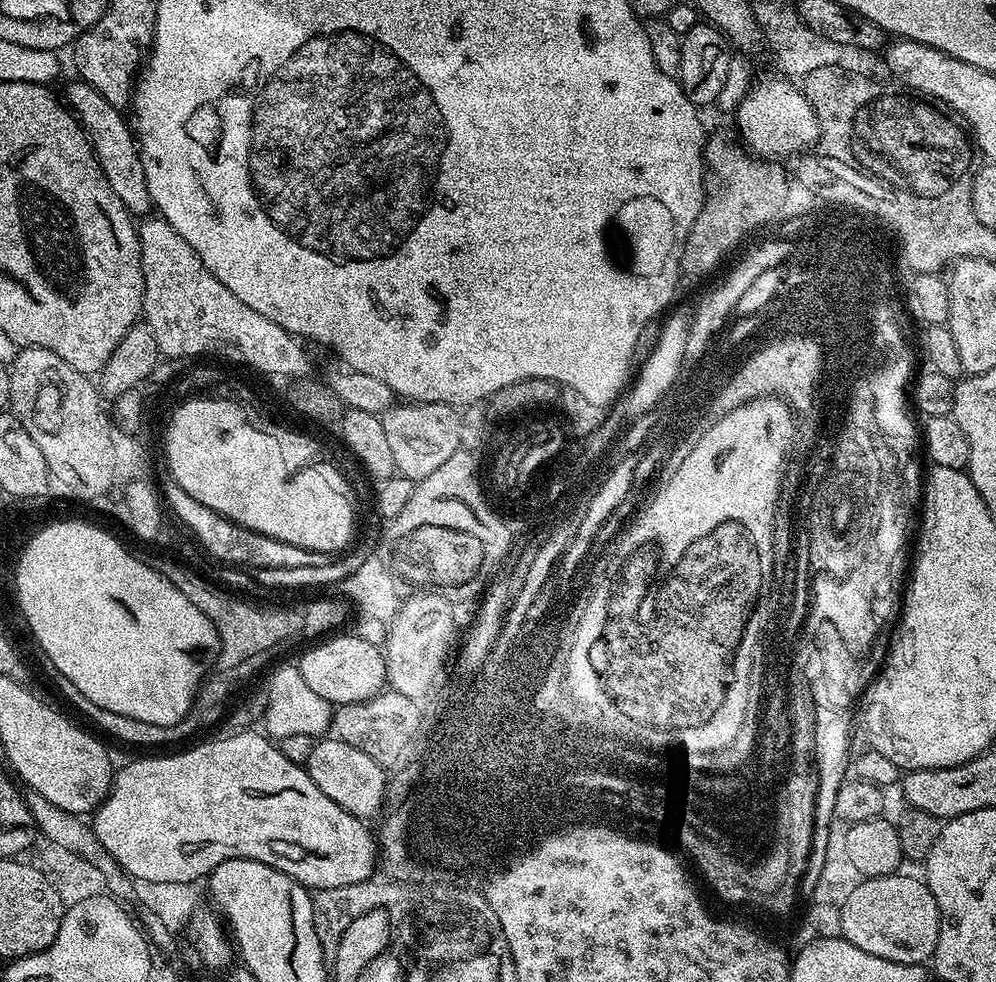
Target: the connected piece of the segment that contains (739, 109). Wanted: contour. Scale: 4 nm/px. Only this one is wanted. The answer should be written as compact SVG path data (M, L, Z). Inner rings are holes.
M780 74L773 75L766 77L765 80L757 79L752 84L735 108L734 117L736 117L736 128L740 131L739 139L743 147L747 148L753 156L758 156L761 160L784 162L787 161L787 156L792 156L795 152L802 151L803 148L811 149L817 143L820 131L818 130L818 118L803 91L791 79Z

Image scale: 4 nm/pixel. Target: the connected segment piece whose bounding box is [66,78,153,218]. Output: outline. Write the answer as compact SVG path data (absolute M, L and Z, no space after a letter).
M76 78L68 88L66 103L72 110L72 115L79 120L88 136L90 146L102 166L102 174L106 174L106 182L110 182L110 190L118 194L122 206L131 212L133 217L144 218L153 211L150 190L146 186L146 170L142 170L140 145L136 139L133 125L124 121L125 113L116 108L98 90L90 87L85 80Z

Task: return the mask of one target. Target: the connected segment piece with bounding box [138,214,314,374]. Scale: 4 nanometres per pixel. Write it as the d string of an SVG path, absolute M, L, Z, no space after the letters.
M159 214L149 215L147 218L141 219L138 224L140 234L140 261L142 262L142 274L144 275L144 310L142 313L145 323L149 324L154 331L155 340L158 342L160 353L163 357L170 358L188 358L190 356L202 356L210 354L210 356L219 356L221 353L232 356L238 354L236 358L244 358L252 364L256 364L262 370L268 372L290 372L290 374L300 374L300 372L310 372L308 368L314 364L313 359L308 356L307 352L300 346L301 341L283 330L276 322L265 318L262 314L258 314L258 310L250 310L250 306L246 306L246 302L242 302L242 298L234 298L234 294L230 294L230 290L226 290L226 286L222 286L222 282L218 282L218 278L214 278L214 274L210 274L210 270L206 270L206 266L202 266L202 258L198 258L198 254L194 254L194 250L190 250L190 242L186 242L186 238L182 238L182 234L178 234L178 230L174 230L174 226L170 226L170 222L166 222L163 216Z

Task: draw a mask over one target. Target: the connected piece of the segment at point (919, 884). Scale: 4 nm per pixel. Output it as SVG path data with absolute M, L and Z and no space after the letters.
M870 876L861 879L858 890L846 898L846 906L842 906L842 930L840 936L848 940L858 950L866 950L866 954L874 954L874 958L886 958L886 962L899 964L919 964L931 961L938 946L940 933L940 911L938 902L934 902L934 894L930 894L927 883L923 879L915 880L912 876Z

